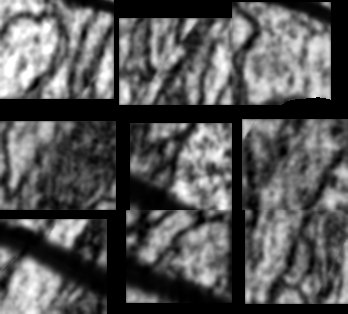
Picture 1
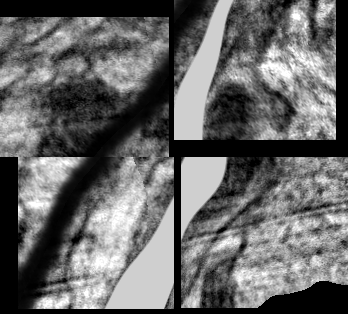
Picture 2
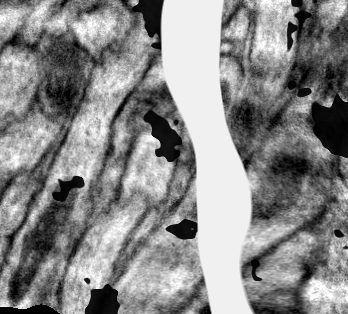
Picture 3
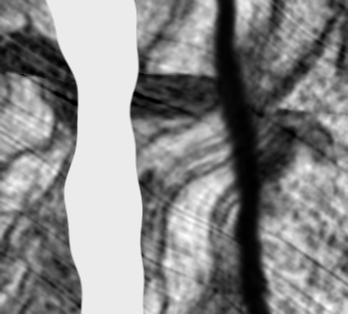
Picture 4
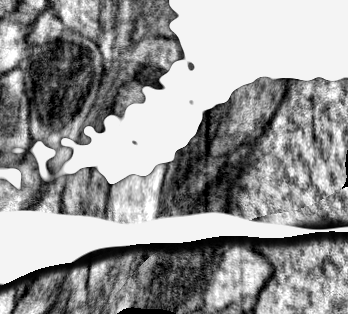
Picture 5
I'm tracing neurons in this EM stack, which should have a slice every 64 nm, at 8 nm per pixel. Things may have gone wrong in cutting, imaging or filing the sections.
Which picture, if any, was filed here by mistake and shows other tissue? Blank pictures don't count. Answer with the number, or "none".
none

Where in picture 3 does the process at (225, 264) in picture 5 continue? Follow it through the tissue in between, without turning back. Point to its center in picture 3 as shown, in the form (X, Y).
(285, 265)

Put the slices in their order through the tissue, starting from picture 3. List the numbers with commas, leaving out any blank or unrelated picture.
3, 2, 4, 1, 5

